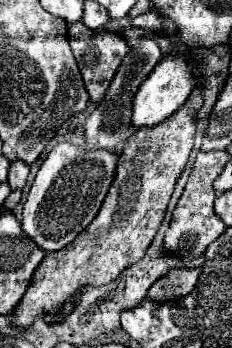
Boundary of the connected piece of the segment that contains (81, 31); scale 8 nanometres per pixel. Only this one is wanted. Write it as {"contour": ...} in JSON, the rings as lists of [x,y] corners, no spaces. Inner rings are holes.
{"contour":[[[82,22],[76,24],[68,24],[68,38],[70,38],[70,48],[74,52],[74,58],[78,62],[78,68],[82,72],[84,78],[84,86],[90,94],[92,102],[102,100],[104,92],[108,90],[122,58],[128,52],[128,44],[126,40],[118,34],[118,32],[110,32],[110,30],[88,30]]]}

